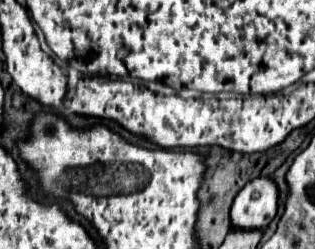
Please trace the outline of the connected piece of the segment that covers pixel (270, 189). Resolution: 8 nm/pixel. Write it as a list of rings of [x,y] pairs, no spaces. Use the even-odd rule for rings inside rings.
[[[255,178],[235,196],[231,206],[231,222],[235,228],[263,228],[277,214],[277,204],[279,190],[273,178]]]

